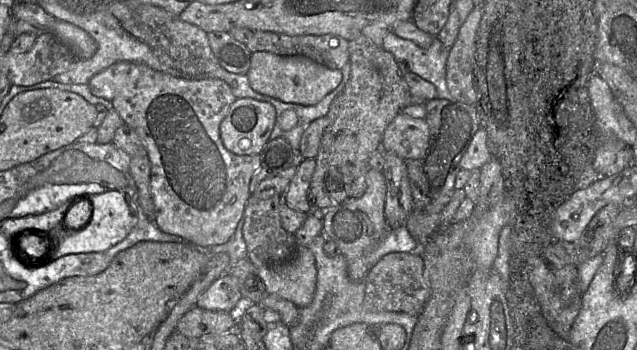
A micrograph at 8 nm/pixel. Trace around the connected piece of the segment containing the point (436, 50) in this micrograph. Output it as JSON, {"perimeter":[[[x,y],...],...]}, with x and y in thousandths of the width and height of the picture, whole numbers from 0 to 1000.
{"perimeter":[[[612,86],[601,109],[600,134],[612,149],[623,177],[636,180],[644,206],[678,237],[684,249],[686,277],[713,286],[700,231],[700,180],[706,137],[699,137],[686,106],[680,109],[675,134],[662,137]]]}

